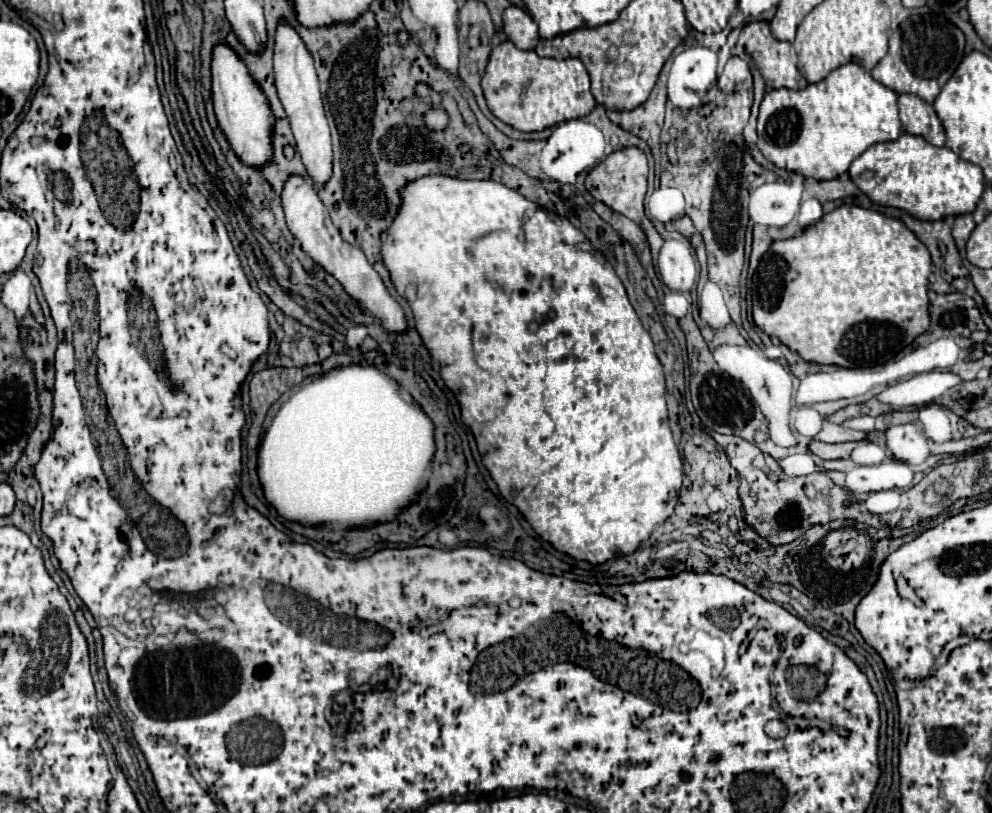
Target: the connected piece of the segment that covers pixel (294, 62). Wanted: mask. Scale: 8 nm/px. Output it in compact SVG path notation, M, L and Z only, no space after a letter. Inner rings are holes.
M279 20L275 32L275 86L281 98L281 104L291 122L297 150L305 164L307 176L315 186L327 184L333 172L333 150L331 150L331 132L323 108L323 100L319 94L319 80L315 72L315 60L307 50L301 36L289 26L287 20Z

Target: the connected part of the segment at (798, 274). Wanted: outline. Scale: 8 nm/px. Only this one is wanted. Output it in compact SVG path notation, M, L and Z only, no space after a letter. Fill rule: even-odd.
M839 206L833 212L825 214L817 224L811 224L805 228L801 236L777 240L771 244L771 248L765 252L765 256L759 262L759 268L753 276L753 320L757 328L761 328L767 336L779 338L781 344L797 352L805 362L815 364L837 364L843 368L869 368L889 362L893 356L897 356L903 348L907 348L919 334L923 334L929 328L929 276L931 276L931 256L927 252L927 246L901 222L895 218L889 218L881 212L867 210L861 206Z

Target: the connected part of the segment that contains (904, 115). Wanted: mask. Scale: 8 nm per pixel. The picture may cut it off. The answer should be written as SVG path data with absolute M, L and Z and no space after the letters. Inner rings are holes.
M899 94L899 114L903 132L927 138L937 147L944 146L946 134L931 104L915 94Z

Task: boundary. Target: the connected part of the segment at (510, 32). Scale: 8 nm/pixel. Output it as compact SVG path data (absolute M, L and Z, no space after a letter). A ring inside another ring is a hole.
M509 6L503 12L503 30L509 36L509 40L521 50L533 50L539 42L537 24L519 6Z

